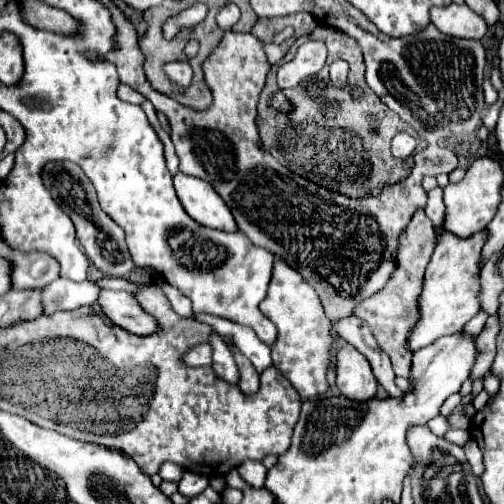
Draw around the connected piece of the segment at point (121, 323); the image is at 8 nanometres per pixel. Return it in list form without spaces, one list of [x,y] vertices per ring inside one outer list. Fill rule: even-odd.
[[[100,291],[98,303],[104,317],[130,333],[150,335],[158,329],[156,321],[142,311],[138,301],[126,291]]]

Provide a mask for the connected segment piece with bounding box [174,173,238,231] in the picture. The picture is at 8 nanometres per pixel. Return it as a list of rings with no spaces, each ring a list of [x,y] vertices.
[[[176,173],[174,187],[184,211],[190,213],[194,221],[220,231],[238,229],[230,209],[226,207],[222,197],[214,193],[214,187],[210,187],[206,181],[198,177],[186,177],[184,173]]]

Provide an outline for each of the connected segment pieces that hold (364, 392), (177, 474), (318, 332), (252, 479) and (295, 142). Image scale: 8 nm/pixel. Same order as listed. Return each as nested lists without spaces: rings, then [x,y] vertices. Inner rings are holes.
[[[352,345],[336,351],[336,385],[348,399],[368,401],[376,393],[376,379],[368,359]]]
[[[164,463],[162,469],[160,469],[160,477],[164,481],[172,481],[172,483],[178,483],[182,477],[184,477],[184,469],[180,465],[174,465],[174,463]]]
[[[276,257],[274,273],[268,287],[268,295],[260,305],[262,313],[276,325],[278,339],[272,347],[274,367],[292,381],[294,389],[300,393],[302,399],[314,399],[328,389],[326,381],[326,367],[332,363],[330,359],[330,321],[324,315],[320,305],[320,297],[312,285],[304,281],[304,277],[288,267],[286,261]]]
[[[246,460],[237,467],[237,471],[246,483],[254,489],[262,489],[266,481],[266,467],[260,461]]]
[[[318,25],[310,35],[298,37],[288,53],[270,67],[266,87],[260,95],[258,101],[258,117],[256,117],[256,127],[262,139],[262,145],[266,151],[272,153],[276,161],[280,161],[284,167],[288,167],[292,173],[314,181],[316,185],[322,185],[326,189],[346,193],[350,197],[364,197],[364,195],[378,195],[378,191],[384,185],[392,185],[402,181],[410,169],[412,169],[412,159],[396,159],[390,153],[390,141],[396,133],[408,131],[414,135],[414,129],[406,125],[394,111],[390,111],[384,103],[380,103],[380,97],[370,91],[370,87],[364,81],[364,63],[362,63],[362,51],[358,43],[332,27]],[[306,41],[324,41],[328,45],[328,61],[326,67],[318,73],[308,77],[306,83],[294,87],[294,89],[284,89],[282,93],[290,101],[290,111],[280,113],[270,107],[272,95],[278,91],[276,83],[276,71],[282,63],[292,61],[298,47]],[[334,59],[344,59],[350,63],[350,75],[348,75],[348,89],[334,89],[328,81],[328,65]],[[360,87],[362,95],[354,97],[352,89]],[[384,111],[386,117],[382,121],[376,121],[376,113]],[[372,129],[380,129],[380,137],[372,135]]]

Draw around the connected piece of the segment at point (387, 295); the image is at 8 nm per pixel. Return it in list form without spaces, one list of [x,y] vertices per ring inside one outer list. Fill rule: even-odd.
[[[420,207],[420,209],[416,209],[414,219],[410,219],[410,225],[406,225],[406,229],[402,231],[402,237],[398,239],[396,269],[394,269],[390,281],[386,283],[384,289],[380,289],[372,297],[364,299],[354,309],[354,315],[364,319],[368,323],[368,327],[372,329],[374,339],[378,341],[380,349],[390,357],[394,373],[398,377],[408,377],[408,373],[410,373],[412,353],[406,349],[406,339],[408,339],[406,333],[410,333],[410,329],[414,327],[414,321],[418,319],[416,299],[418,299],[418,293],[422,291],[424,269],[426,269],[428,261],[430,261],[432,251],[434,251],[434,225],[426,217],[424,209]]]

